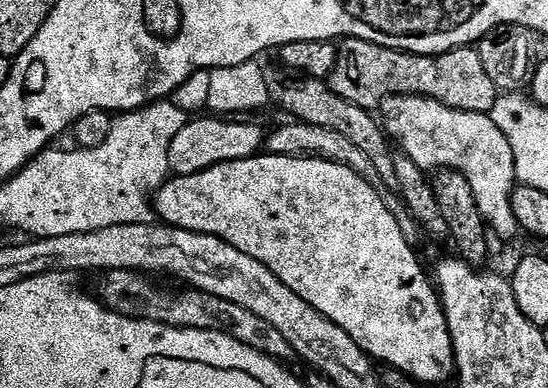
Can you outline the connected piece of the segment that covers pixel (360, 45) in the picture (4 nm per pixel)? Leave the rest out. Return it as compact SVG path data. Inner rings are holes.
M343 38L337 47L335 66L328 75L328 86L333 94L357 108L374 108L386 98L409 94L453 110L486 114L496 101L495 86L484 74L474 48L459 48L446 54L405 54L403 50Z

